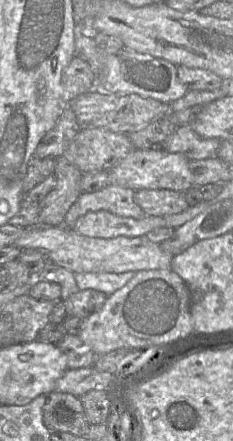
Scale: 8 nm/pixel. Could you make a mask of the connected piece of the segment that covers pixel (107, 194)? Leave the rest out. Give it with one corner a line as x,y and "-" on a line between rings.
111,184
96,192
82,193
68,211
64,226
72,228
80,217
98,211
108,211
121,217
142,219
146,214
135,202
135,192
132,189

